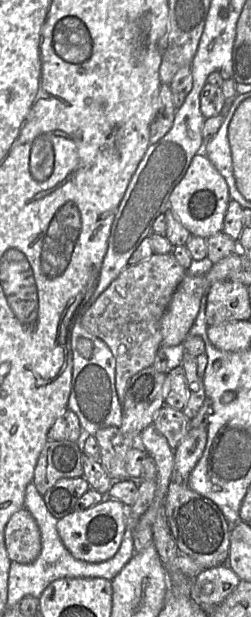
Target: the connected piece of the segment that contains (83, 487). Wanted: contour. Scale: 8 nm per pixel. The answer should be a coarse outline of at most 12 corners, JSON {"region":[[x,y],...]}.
{"region":[[83,477],[59,479],[43,495],[58,520],[90,488]]}

